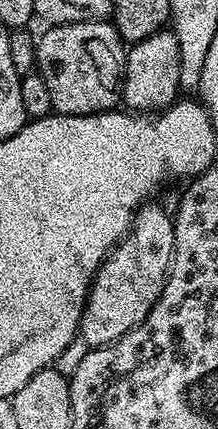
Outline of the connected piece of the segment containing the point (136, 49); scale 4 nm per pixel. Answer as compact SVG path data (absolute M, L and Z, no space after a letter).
M161 28L127 49L122 104L131 111L158 114L159 110L167 108L180 96L180 79L181 50L177 48L177 35L170 28Z

